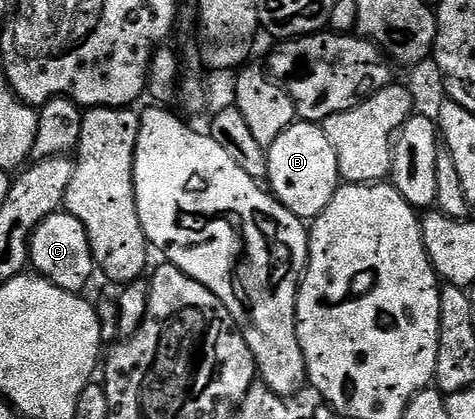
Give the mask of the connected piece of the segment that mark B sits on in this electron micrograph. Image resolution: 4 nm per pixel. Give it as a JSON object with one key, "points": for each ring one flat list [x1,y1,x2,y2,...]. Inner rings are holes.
{"points":[[299,120,277,137,277,142,267,149,267,179,269,191,275,199,281,201,285,210,289,210,297,219,310,222,329,206,329,198,339,189,341,177,337,166,337,154,333,146,329,143,329,138,325,138,322,127,318,123,309,120]]}

